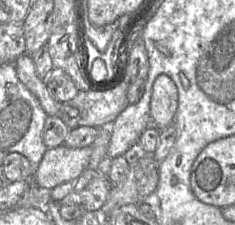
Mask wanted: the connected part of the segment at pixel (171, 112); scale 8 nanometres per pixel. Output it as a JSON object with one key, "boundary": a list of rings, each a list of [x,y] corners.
{"boundary":[[[160,74],[153,83],[150,115],[151,124],[159,130],[173,124],[178,106],[178,91],[174,81]]]}

